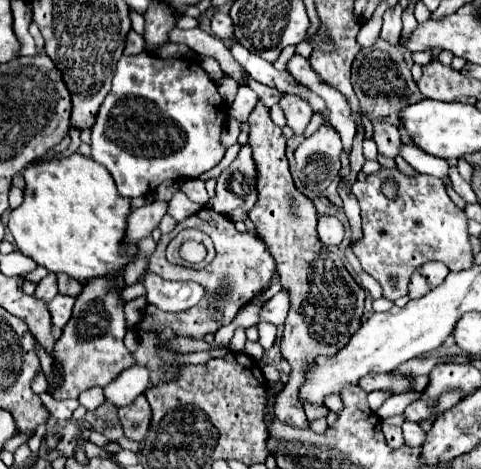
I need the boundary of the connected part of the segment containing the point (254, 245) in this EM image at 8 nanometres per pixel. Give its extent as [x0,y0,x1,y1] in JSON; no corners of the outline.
[134,207,276,385]

